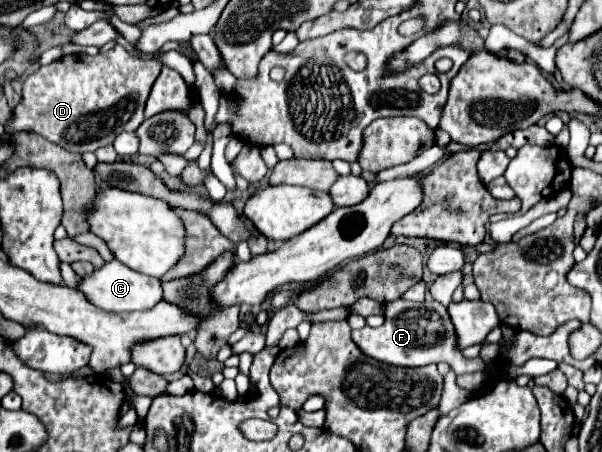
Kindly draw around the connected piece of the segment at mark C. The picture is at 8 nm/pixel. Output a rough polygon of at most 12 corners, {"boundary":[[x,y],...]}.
{"boundary":[[110,260],[76,288],[108,312],[150,310],[158,278]]}

